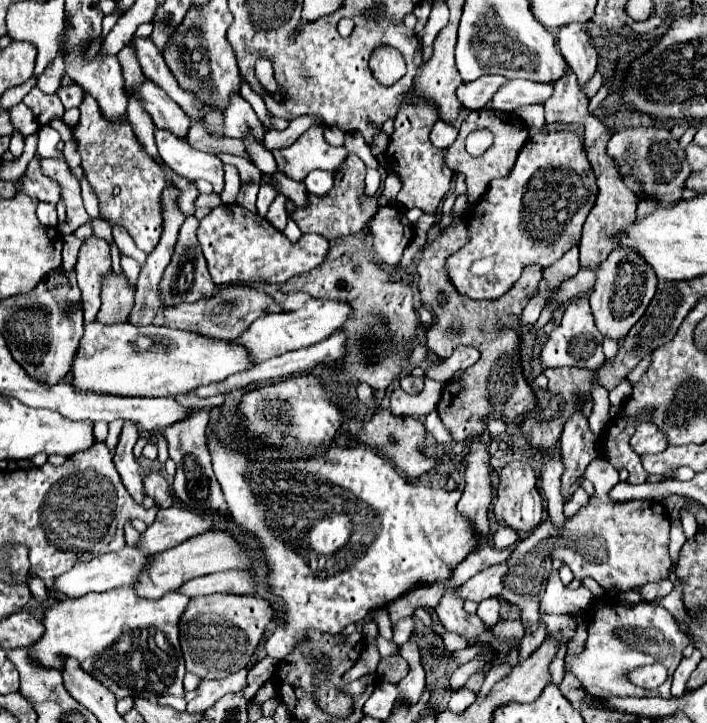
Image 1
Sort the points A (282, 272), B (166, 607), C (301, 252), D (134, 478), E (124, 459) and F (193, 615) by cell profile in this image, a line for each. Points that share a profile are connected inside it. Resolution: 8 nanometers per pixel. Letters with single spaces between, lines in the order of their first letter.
A C
B
D E
F

